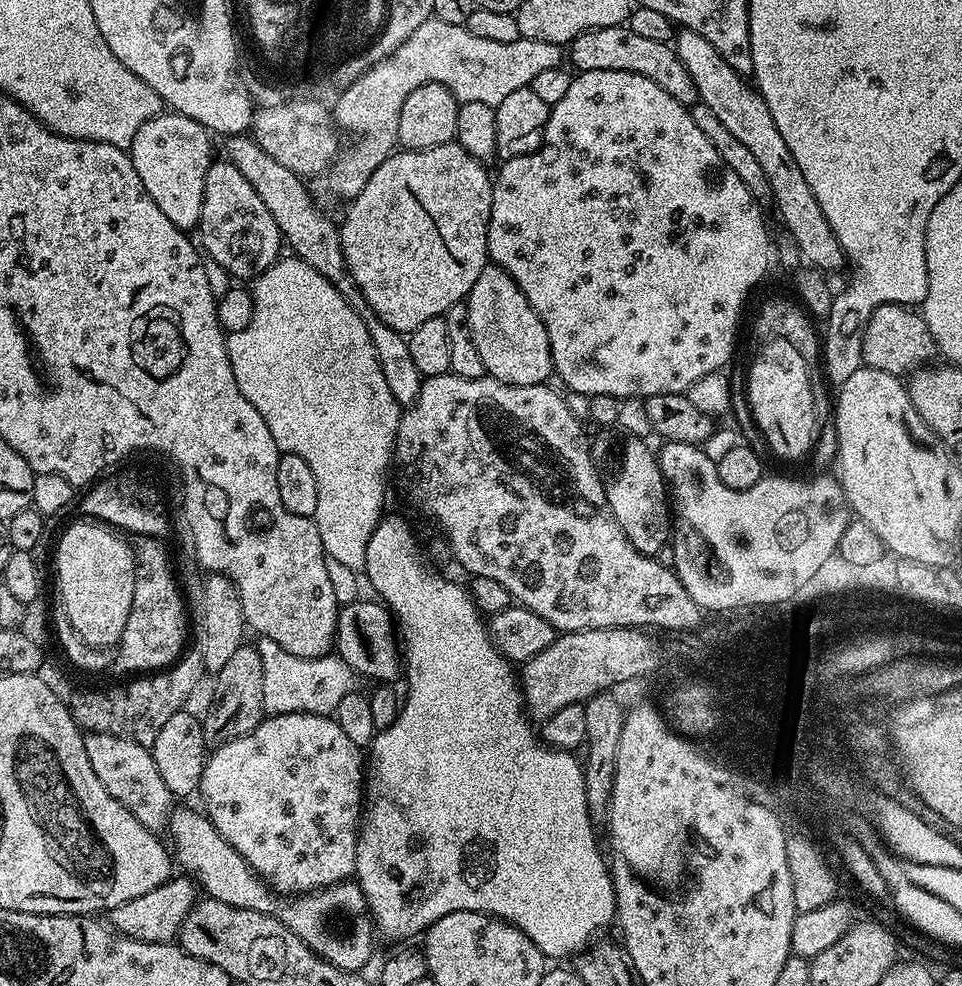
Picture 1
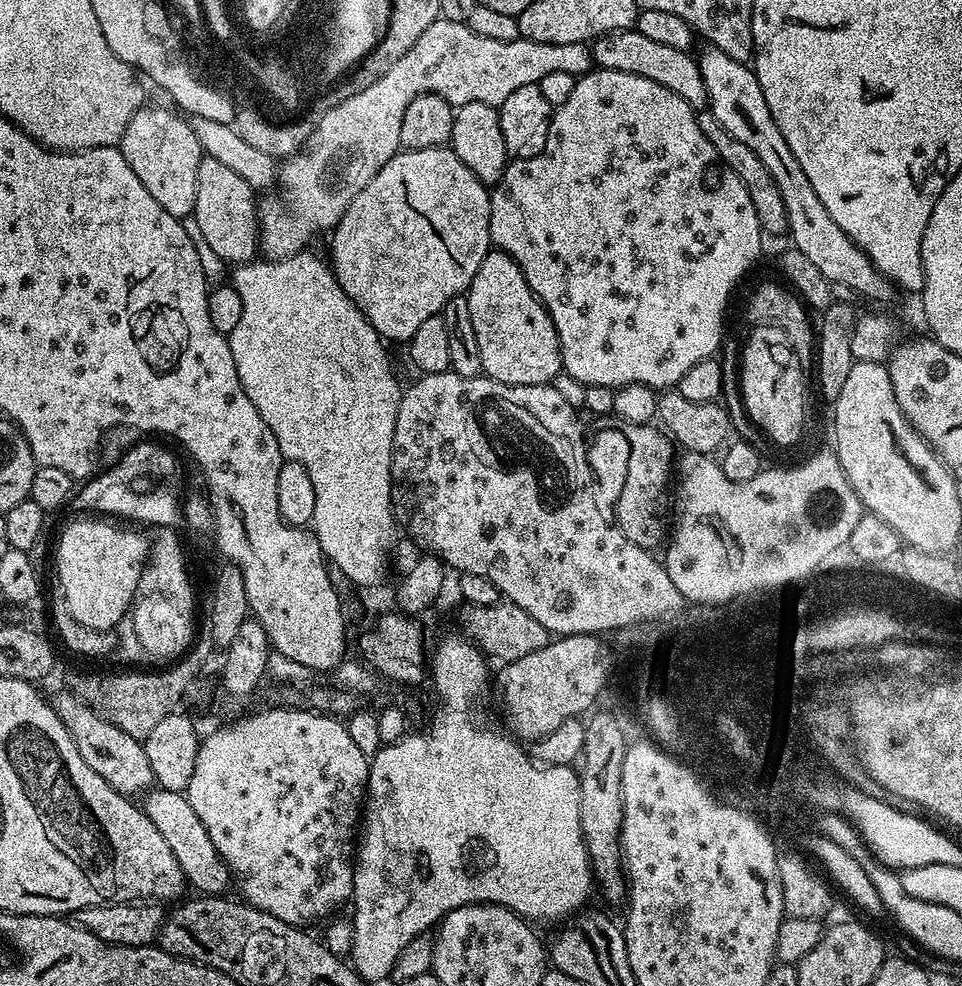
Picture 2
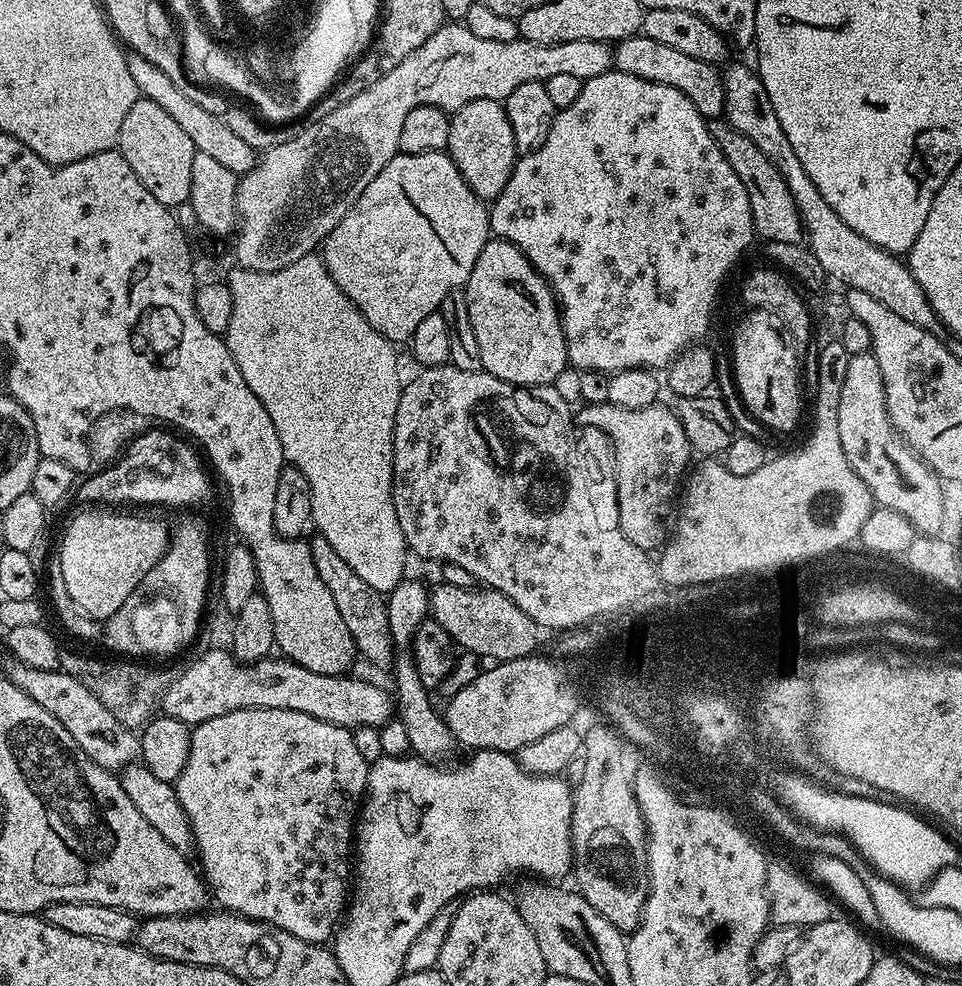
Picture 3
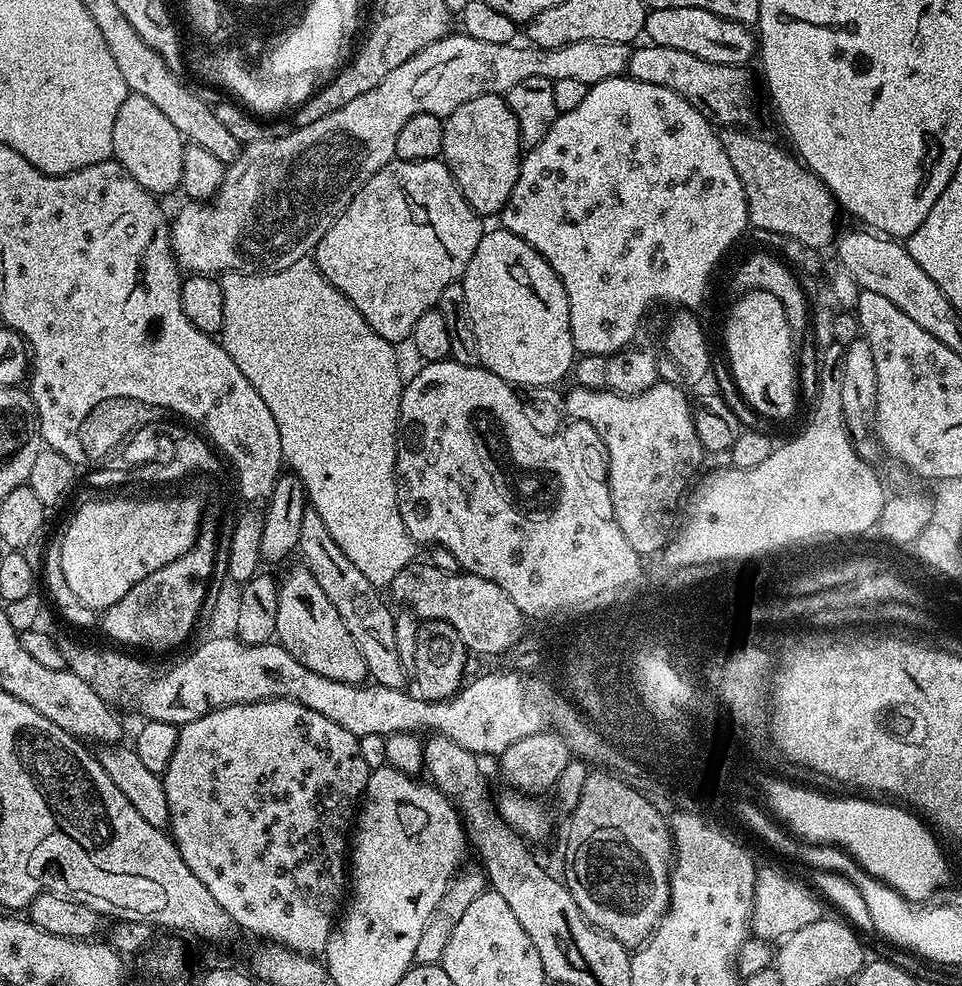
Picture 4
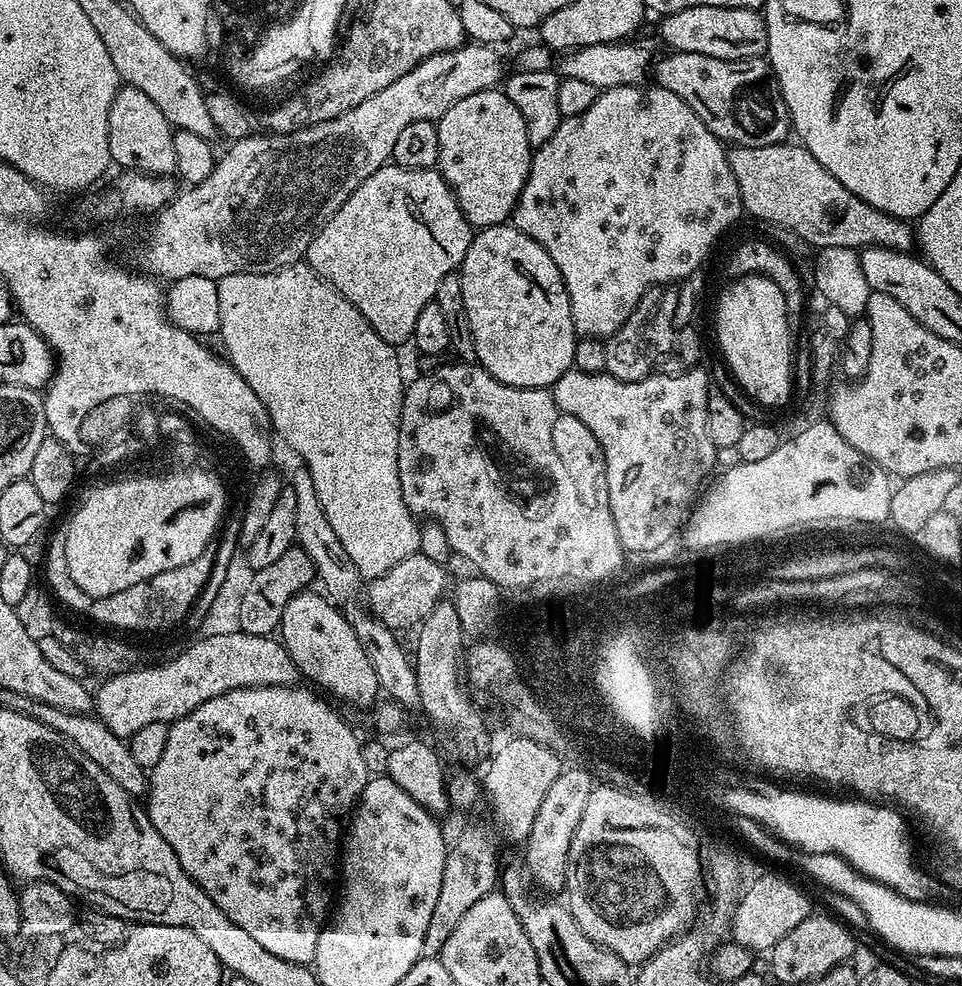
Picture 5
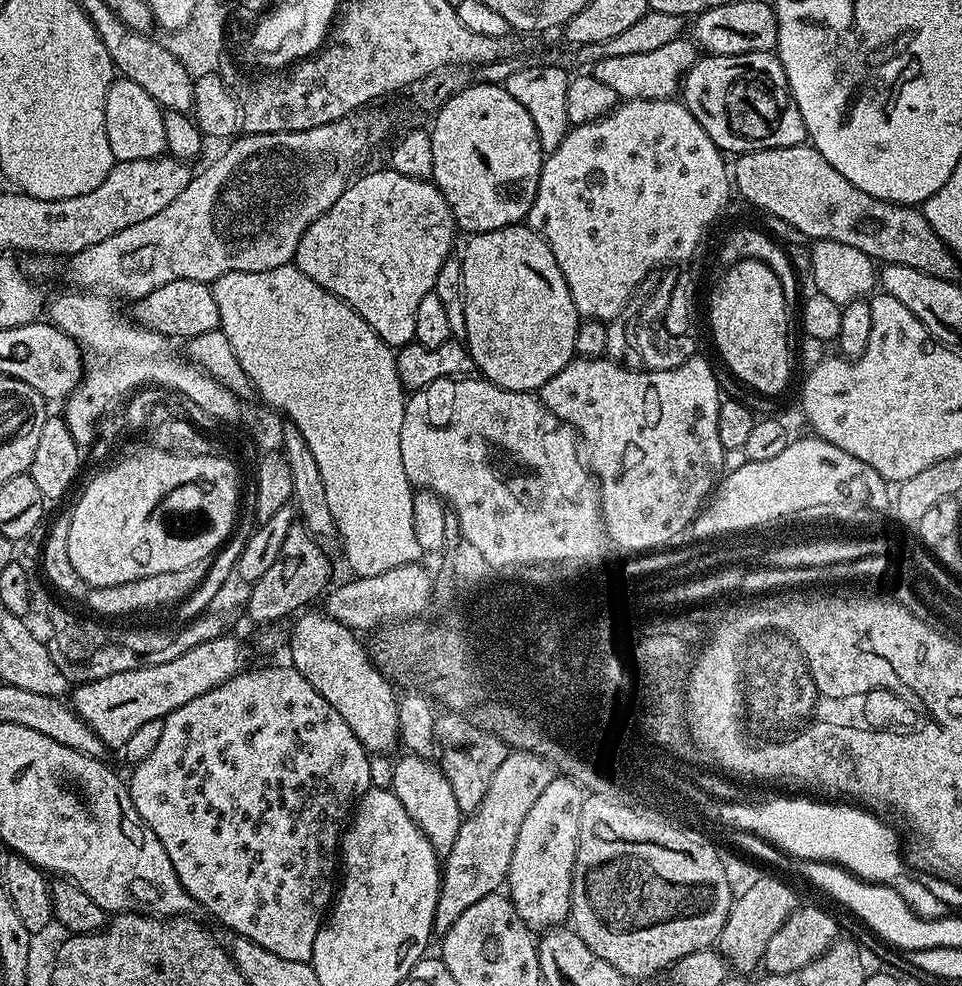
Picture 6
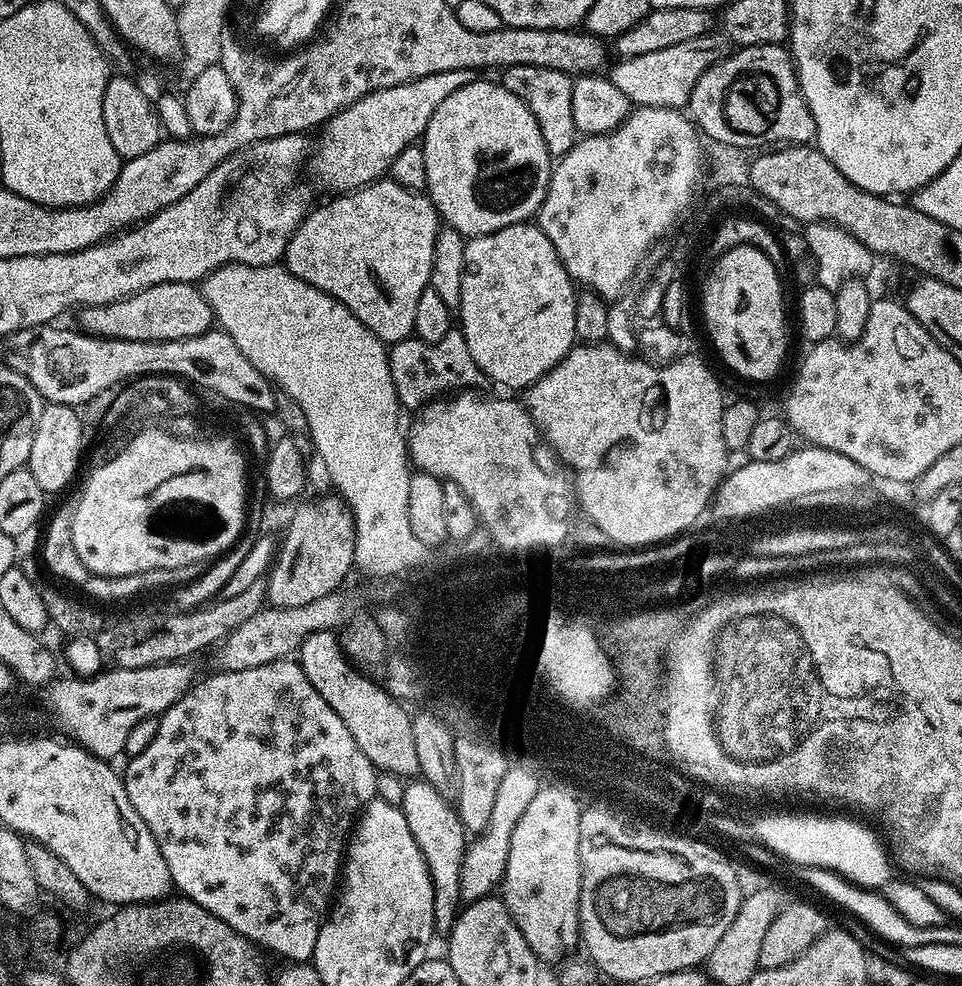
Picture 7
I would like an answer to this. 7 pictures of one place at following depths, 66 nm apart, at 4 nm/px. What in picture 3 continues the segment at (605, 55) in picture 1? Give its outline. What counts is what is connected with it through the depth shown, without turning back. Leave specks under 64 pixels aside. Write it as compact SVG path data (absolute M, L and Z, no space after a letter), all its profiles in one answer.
M637 34L615 41L612 48L612 67L617 72L634 74L634 78L646 78L646 82L674 86L674 90L686 94L686 98L694 102L694 110L698 110L698 114L705 118L719 117L724 111L724 86L717 65L690 58L690 54L682 54L671 46L662 46L662 42L654 42L654 38Z

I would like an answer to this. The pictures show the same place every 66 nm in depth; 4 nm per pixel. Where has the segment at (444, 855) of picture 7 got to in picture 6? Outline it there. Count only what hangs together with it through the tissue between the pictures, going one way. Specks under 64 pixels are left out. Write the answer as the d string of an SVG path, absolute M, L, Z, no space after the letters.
M404 754L401 760L394 763L394 782L391 787L396 797L406 806L410 818L428 836L437 854L447 854L454 846L454 838L458 838L458 830L462 813L458 806L458 798L454 798L454 790L450 790L450 782L435 759L427 756Z

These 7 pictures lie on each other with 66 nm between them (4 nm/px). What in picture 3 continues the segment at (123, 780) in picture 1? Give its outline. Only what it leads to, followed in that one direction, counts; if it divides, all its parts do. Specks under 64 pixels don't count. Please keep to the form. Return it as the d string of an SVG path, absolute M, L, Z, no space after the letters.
M13 663L11 667L12 684L18 686L18 690L30 694L30 698L34 698L34 702L38 702L42 710L54 714L54 718L58 718L58 722L66 726L66 734L74 738L86 758L109 770L123 770L128 764L140 760L139 735L118 722L118 718L114 718L114 714L110 714L110 710L106 710L106 706L102 706L102 702L98 702L98 698L94 698L94 694L90 694L90 690L86 690L82 682L78 682L78 678L59 670L34 670L25 664Z

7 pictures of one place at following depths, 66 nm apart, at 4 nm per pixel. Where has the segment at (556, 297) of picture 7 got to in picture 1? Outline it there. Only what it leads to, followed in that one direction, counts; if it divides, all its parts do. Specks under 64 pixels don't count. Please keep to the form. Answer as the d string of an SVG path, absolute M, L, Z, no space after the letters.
M485 266L482 274L478 274L478 282L474 282L468 291L466 303L474 347L478 350L478 358L482 358L485 373L491 379L514 386L534 386L545 383L553 375L546 326L542 326L542 318L538 318L530 302L526 302L526 294L522 294L518 282L514 282L506 270Z

